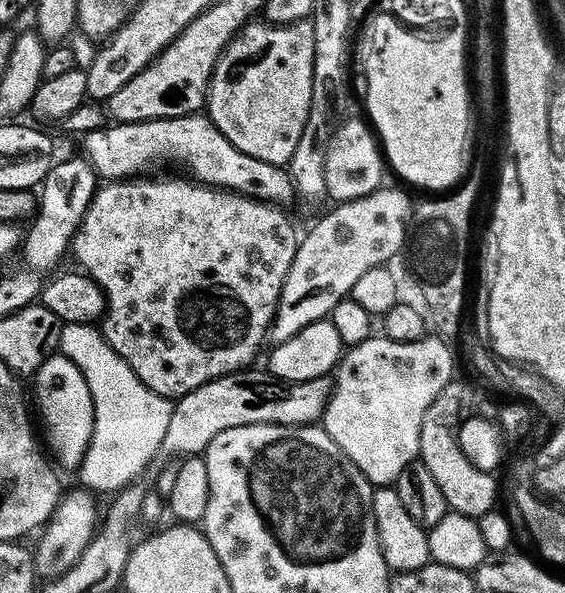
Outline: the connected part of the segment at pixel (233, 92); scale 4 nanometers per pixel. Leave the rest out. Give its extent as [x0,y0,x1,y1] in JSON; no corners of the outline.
[206,20,314,166]

